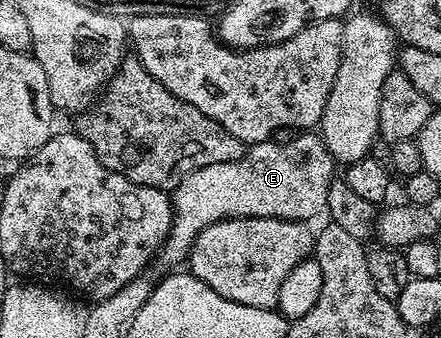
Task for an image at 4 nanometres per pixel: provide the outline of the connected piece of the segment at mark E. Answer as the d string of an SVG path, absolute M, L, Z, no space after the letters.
M302 133L299 139L290 139L287 143L274 143L278 141L267 141L264 143L253 144L247 150L244 157L240 157L236 161L228 161L227 163L213 163L207 167L201 167L193 171L188 177L184 177L180 181L180 185L175 187L172 192L172 202L174 204L174 220L170 226L170 232L162 245L160 259L166 263L178 263L187 258L190 253L190 246L196 241L198 234L204 229L208 229L208 225L212 225L221 219L243 219L244 217L272 217L273 219L296 219L299 221L310 221L313 215L323 214L326 211L326 202L328 201L328 189L336 178L336 161L330 156L330 151L324 145L321 134L318 133Z

